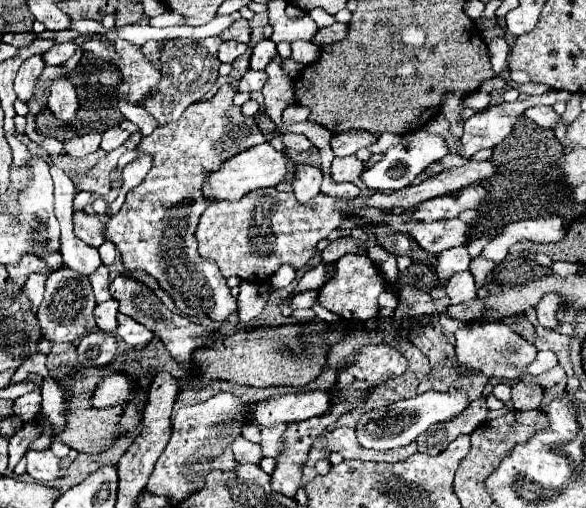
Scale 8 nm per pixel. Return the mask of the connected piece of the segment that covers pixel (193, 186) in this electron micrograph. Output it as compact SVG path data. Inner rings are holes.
M225 84L219 88L219 92L211 100L191 104L177 122L163 124L151 136L145 136L141 140L137 150L139 154L155 156L153 168L149 170L147 178L137 188L127 192L121 210L109 220L107 232L105 232L105 238L117 246L123 258L123 264L129 272L145 270L147 274L157 278L161 288L175 300L177 308L183 314L195 316L195 318L211 318L215 322L227 320L229 314L235 314L239 310L239 306L237 306L237 298L231 296L225 284L225 278L219 274L219 268L215 266L215 262L201 258L197 252L197 240L193 232L197 228L197 222L203 210L211 204L211 202L203 202L201 184L203 184L203 178L207 178L207 174L211 174L211 170L219 166L219 162L239 154L239 150L247 150L265 140L265 136L255 124L255 118L243 116L241 106L233 104L233 96L235 96L235 90L229 84ZM227 110L231 110L229 116L225 116Z

